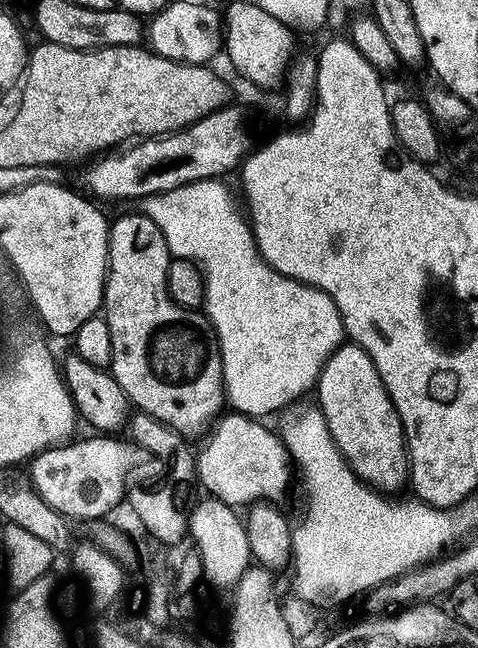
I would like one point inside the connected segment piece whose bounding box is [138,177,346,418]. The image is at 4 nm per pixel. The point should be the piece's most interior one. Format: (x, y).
(275, 333)

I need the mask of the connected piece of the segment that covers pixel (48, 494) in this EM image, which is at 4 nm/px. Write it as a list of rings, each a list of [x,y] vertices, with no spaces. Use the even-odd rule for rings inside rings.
[[[92,434],[89,440],[73,439],[38,453],[26,468],[34,491],[41,496],[46,506],[52,507],[69,521],[93,522],[105,519],[111,508],[122,504],[133,475],[132,467],[146,456],[143,448],[116,438],[112,434]]]

